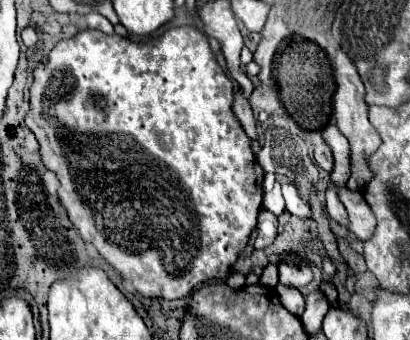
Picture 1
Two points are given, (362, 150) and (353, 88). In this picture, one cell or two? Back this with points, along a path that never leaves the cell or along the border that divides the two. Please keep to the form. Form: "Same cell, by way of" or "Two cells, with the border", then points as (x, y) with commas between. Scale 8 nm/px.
Same cell, by way of (359, 148)

